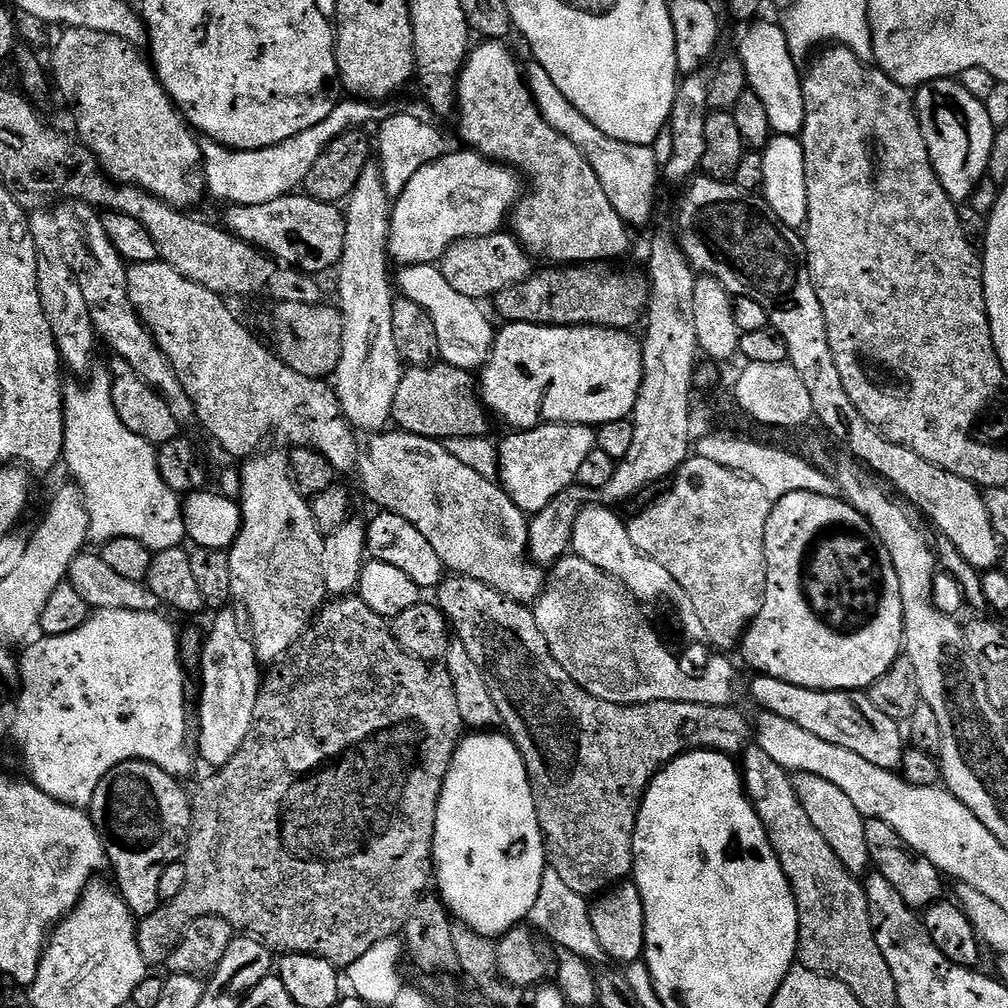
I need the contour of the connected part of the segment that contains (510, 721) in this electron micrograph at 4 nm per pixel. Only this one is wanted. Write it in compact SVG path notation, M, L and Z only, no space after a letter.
M455 574L445 575L444 579L440 581L440 587L435 589L434 596L436 596L434 600L440 611L448 617L448 623L455 639L460 640L462 646L466 646L470 658L474 658L474 662L478 662L478 666L486 678L486 686L490 686L490 698L494 698L494 706L498 706L503 731L516 743L517 750L522 754L522 762L528 771L528 781L534 794L538 822L544 835L547 863L552 870L557 872L558 877L562 878L566 886L580 896L599 897L605 890L627 881L632 876L632 843L636 829L636 815L640 812L640 804L644 800L646 790L652 785L653 778L660 773L661 768L665 768L671 760L675 760L676 757L684 755L689 750L740 754L753 743L753 725L750 723L749 717L747 720L736 709L736 706L694 705L672 701L650 702L642 705L616 705L614 702L599 701L598 698L592 697L582 686L576 685L566 674L566 670L551 656L550 646L547 645L546 638L539 629L533 609L527 604L519 604L517 600L503 596L498 590L494 590L474 578Z

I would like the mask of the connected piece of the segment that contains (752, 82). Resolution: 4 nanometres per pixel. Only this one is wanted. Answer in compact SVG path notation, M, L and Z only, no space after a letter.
M763 18L749 23L748 28L740 36L740 45L734 48L735 55L740 57L742 66L746 66L746 78L751 91L758 94L762 106L770 114L770 122L774 126L780 124L796 124L802 126L806 122L806 102L804 101L804 82L802 68L790 54L790 46L786 42L786 34L779 23L771 24Z

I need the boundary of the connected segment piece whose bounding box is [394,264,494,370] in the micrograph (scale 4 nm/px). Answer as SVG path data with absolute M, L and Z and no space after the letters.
M410 264L399 269L400 277L395 277L394 284L399 295L410 302L418 302L426 314L430 314L430 322L434 322L434 330L438 334L440 360L455 368L469 370L479 369L488 360L492 352L494 327L488 321L481 305L475 300L466 298L466 294L458 294L446 278L442 278L436 264Z

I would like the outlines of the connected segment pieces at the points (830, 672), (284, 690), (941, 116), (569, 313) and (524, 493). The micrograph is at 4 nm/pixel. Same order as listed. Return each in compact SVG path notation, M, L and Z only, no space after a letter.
M823 491L791 492L786 494L772 506L772 513L766 522L766 538L764 539L764 553L766 554L766 586L764 587L764 601L760 612L748 626L744 633L742 649L744 660L753 668L753 673L769 676L782 682L790 682L794 686L813 688L819 692L855 692L867 690L874 681L882 678L886 670L896 660L901 659L904 643L904 607L902 606L902 590L898 586L898 574L894 570L894 562L886 550L886 546L878 538L878 534L870 526L870 522L858 510L849 506L848 501L835 495L823 496Z
M349 594L325 603L312 623L304 629L303 634L300 636L300 641L296 643L291 655L279 666L273 667L269 672L272 673L270 673L269 676L267 673L267 675L263 677L260 686L260 697L256 703L256 709L254 710L254 723L250 726L250 734L246 734L246 742L242 742L242 746L238 746L238 754L234 754L234 758L230 758L230 762L226 762L226 766L215 769L215 771L211 773L212 777L210 777L209 780L202 781L200 789L196 792L196 796L194 792L194 795L191 797L192 830L188 833L188 847L185 848L182 857L182 863L186 866L186 886L182 886L182 894L178 894L178 898L161 903L160 908L154 910L154 914L143 917L136 925L138 950L142 950L142 958L149 966L156 966L156 964L160 964L160 966L167 965L168 956L176 949L176 943L180 941L185 928L187 928L193 920L197 920L203 916L217 916L226 922L230 922L230 926L237 933L247 934L251 936L253 940L260 940L268 948L272 949L273 953L321 956L322 959L329 960L331 964L347 966L356 962L358 958L362 958L362 956L366 954L367 951L370 951L380 940L395 937L397 933L403 929L404 920L410 914L410 910L416 905L416 901L429 891L430 885L433 883L434 865L432 863L432 851L434 850L434 830L438 822L438 802L442 794L444 779L450 770L452 759L456 753L456 747L460 745L461 739L466 732L462 714L458 714L458 702L454 698L454 684L447 668L436 662L419 660L418 657L410 655L406 650L402 650L400 643L392 636L389 621L374 610L370 610L370 606L366 606L366 602L360 599L359 595Z
M959 79L932 80L929 84L921 84L914 92L916 116L920 120L922 138L926 142L926 150L930 154L930 162L946 190L946 194L957 202L968 202L972 191L985 179L990 162L990 146L994 146L994 134L997 128L990 122L990 114L986 114L984 101L974 98L970 90L960 85Z
M548 266L545 272L540 270L533 271L531 276L527 276L522 282L518 282L514 286L506 286L506 290L502 290L494 298L496 304L496 312L501 316L501 321L510 324L538 324L541 326L595 326L597 328L615 328L617 330L635 329L635 324L639 325L645 319L646 309L648 307L648 297L650 295L650 284L643 275L640 276L636 272L606 272L602 266Z
M539 424L537 428L513 431L499 441L498 483L525 514L546 510L558 494L573 487L586 454L596 448L595 431L587 424Z

